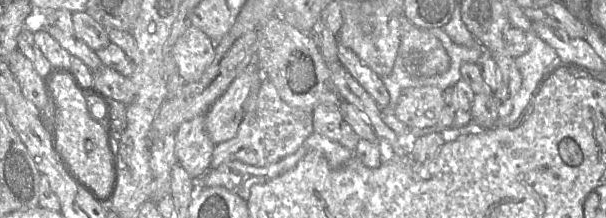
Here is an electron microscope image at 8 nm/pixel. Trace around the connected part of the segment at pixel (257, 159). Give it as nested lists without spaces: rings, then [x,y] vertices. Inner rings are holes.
[[[263,77],[258,87],[255,110],[243,116],[232,139],[215,145],[210,168],[233,160],[257,167],[277,163],[295,153],[313,132],[312,114],[286,104],[274,85]]]

